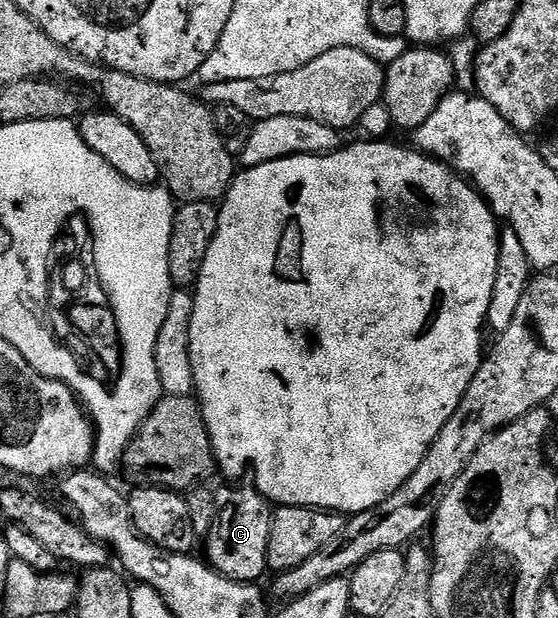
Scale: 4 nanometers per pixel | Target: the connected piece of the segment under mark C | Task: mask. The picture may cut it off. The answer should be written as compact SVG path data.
M256 487L249 488L225 488L216 493L217 517L211 523L210 532L203 537L205 544L204 559L209 567L214 568L220 576L226 576L240 584L251 584L260 581L260 576L267 572L267 542L271 538L271 522L273 521L274 509L270 501L266 500Z

